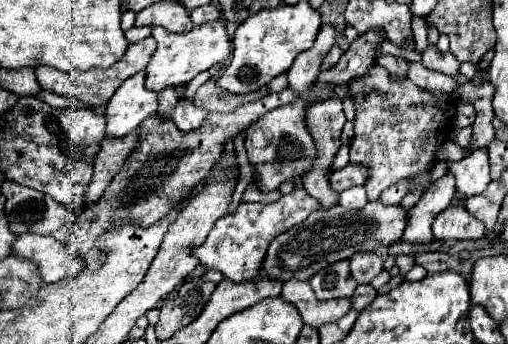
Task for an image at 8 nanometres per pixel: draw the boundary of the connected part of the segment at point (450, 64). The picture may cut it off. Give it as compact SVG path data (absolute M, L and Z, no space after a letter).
M428 46L428 50L422 54L422 64L428 68L428 70L434 70L434 72L442 72L442 74L448 74L452 78L458 78L460 76L460 62L450 54L440 54L436 46Z

